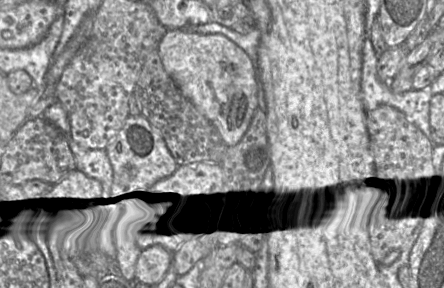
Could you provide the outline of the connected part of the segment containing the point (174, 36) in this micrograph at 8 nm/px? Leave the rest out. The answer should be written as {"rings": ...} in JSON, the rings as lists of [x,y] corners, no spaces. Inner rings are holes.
{"rings":[[[167,29],[157,51],[166,72],[174,80],[181,93],[217,128],[224,143],[228,147],[238,144],[258,109],[256,69],[249,55],[224,35],[200,34],[178,29]]]}

